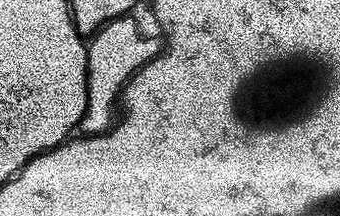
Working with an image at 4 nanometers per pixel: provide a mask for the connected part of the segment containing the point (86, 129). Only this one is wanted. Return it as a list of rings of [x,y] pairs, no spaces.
[[[133,16],[113,18],[106,26],[101,27],[92,38],[88,39],[87,49],[87,111],[81,118],[80,131],[84,135],[102,133],[110,125],[111,119],[107,115],[113,110],[113,101],[118,101],[124,91],[125,83],[137,73],[140,66],[144,66],[159,46],[151,39],[145,38],[143,31],[137,27]]]

